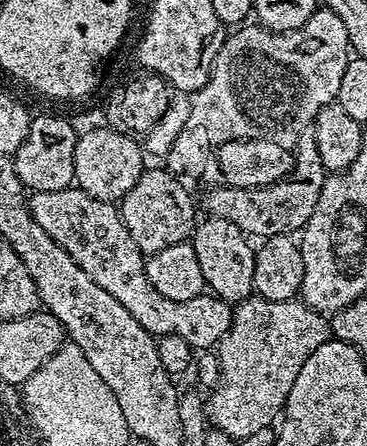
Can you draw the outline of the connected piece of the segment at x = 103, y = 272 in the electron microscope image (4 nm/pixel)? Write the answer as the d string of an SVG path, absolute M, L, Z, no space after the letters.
M76 187L33 193L28 202L34 219L43 229L73 255L95 283L115 295L148 333L158 338L172 333L183 335L194 350L201 351L208 345L216 346L232 327L234 306L212 292L206 291L195 299L176 301L167 299L167 295L159 295L159 291L151 287L151 279L145 274L146 254L135 243L114 202L95 199Z

